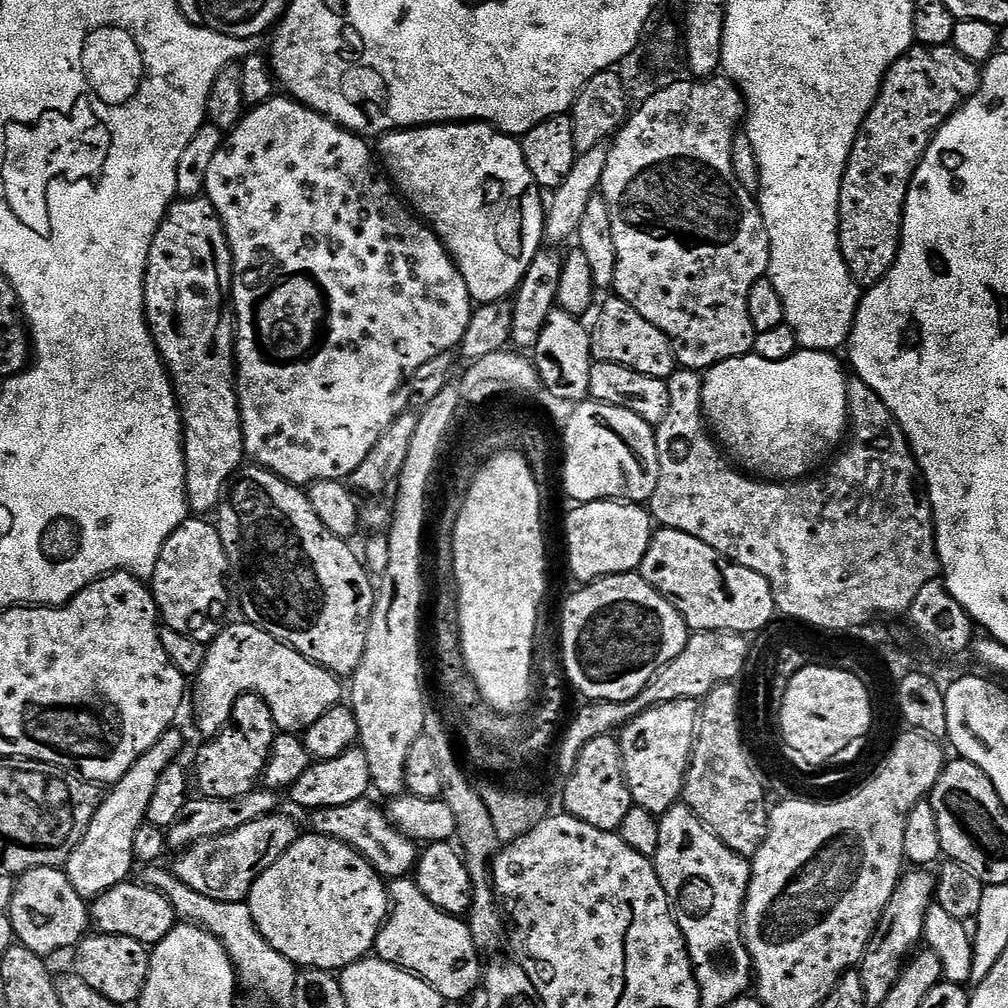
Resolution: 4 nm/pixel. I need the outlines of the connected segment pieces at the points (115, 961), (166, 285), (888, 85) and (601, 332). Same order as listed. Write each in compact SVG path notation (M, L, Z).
M88 934L75 949L75 975L80 976L102 998L110 998L117 1006L135 1005L140 999L146 974L148 973L149 949L134 938L125 936L105 936L103 934Z
M207 198L177 199L169 206L163 222L161 222L154 234L152 245L148 251L148 265L144 271L144 313L148 316L148 329L151 330L152 337L156 343L156 349L160 352L160 359L163 360L164 367L167 368L172 382L172 388L176 391L176 403L180 405L180 423L184 434L184 489L186 490L188 507L196 514L208 514L220 507L220 500L224 497L229 480L231 480L232 475L241 468L246 460L244 431L240 425L240 403L236 397L234 324L230 319L229 309L226 307L226 297L231 293L231 290L232 251L228 245L228 239L224 233L220 215L216 213L214 206Z
M913 46L909 48L906 54L902 54L902 58L895 60L890 66L888 73L884 75L884 85L880 87L878 98L874 102L870 114L866 114L866 118L858 130L858 138L852 147L852 153L848 159L844 177L842 178L842 190L840 191L840 249L842 250L842 258L852 275L852 280L861 289L867 290L874 287L894 266L896 255L900 249L900 231L904 229L904 203L906 202L906 194L912 181L912 175L915 174L921 158L926 154L926 150L930 146L933 136L936 135L936 131L960 109L960 105L964 101L969 100L976 93L977 89L980 88L980 74L981 69L977 64L970 62L970 58L962 58L962 54L958 54L958 50L954 47L925 48L923 46Z
M611 298L595 313L596 325L591 325L593 361L614 362L618 366L626 366L630 370L638 370L638 374L650 374L659 380L667 380L677 371L676 355L672 353L672 344L658 330L658 326L650 326L638 310L634 310L626 301Z

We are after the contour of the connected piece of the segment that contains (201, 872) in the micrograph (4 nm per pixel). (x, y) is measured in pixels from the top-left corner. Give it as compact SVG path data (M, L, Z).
M273 814L266 818L258 818L258 822L250 822L247 826L238 826L238 830L230 830L221 836L212 836L209 840L198 842L184 849L175 857L175 875L186 886L198 890L198 894L206 894L206 898L214 898L218 902L245 902L257 878L270 865L278 862L278 858L302 835L302 829L288 816Z

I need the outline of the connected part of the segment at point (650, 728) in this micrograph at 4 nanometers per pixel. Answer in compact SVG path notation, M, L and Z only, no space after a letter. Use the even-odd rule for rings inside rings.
M679 700L666 702L638 714L638 718L631 720L619 729L618 739L624 777L632 795L632 803L637 808L651 812L659 818L677 804L684 795L684 779L688 773L688 763L692 761L692 745L696 743L698 731L698 704L695 700Z

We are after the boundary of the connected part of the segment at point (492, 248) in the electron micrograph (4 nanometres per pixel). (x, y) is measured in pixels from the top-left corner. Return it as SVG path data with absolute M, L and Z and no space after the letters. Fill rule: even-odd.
M453 122L451 124L429 124L419 128L397 128L396 131L385 132L383 136L379 137L378 144L380 144L378 160L383 171L388 179L392 181L397 193L410 205L412 211L443 242L445 250L452 255L453 262L458 266L473 301L477 305L482 305L509 299L519 288L530 262L534 262L534 258L542 250L542 245L545 243L544 217L546 215L546 204L543 199L540 201L542 189L534 182L534 178L530 174L530 166L526 166L526 158L522 154L520 140L483 122Z

